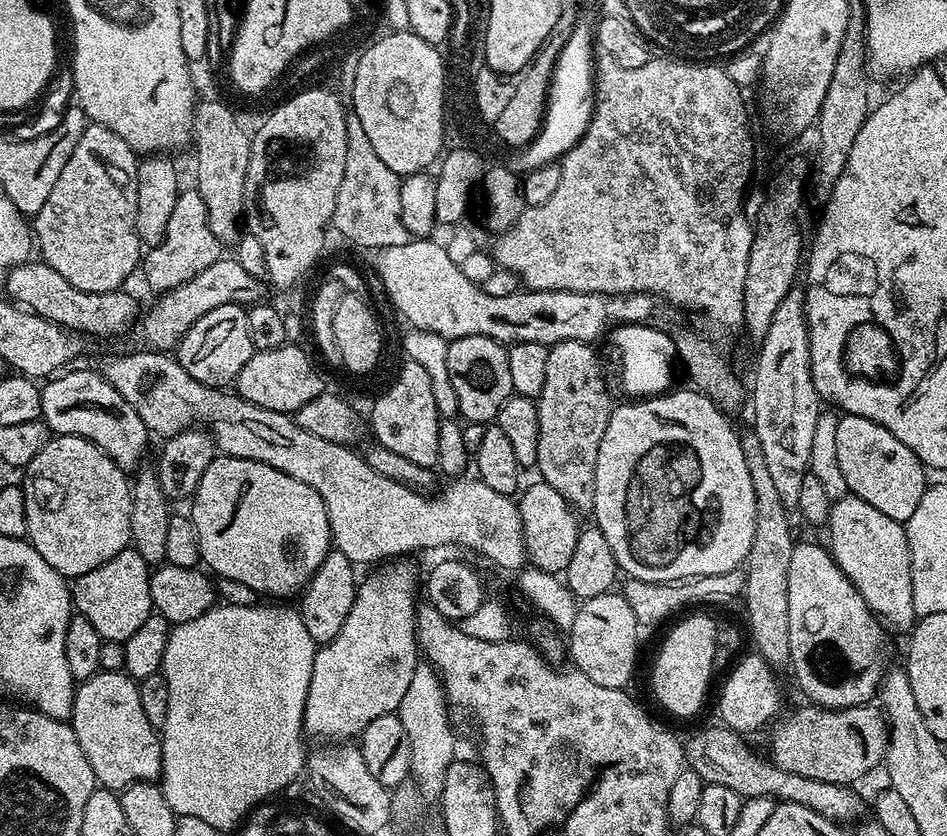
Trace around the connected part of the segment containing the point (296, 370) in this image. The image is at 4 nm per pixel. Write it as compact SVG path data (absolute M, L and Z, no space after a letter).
M287 342L276 349L262 349L253 351L250 362L246 362L246 366L242 366L242 370L238 374L234 385L235 395L242 397L246 402L254 402L254 406L262 406L266 410L274 410L275 412L287 412L294 414L302 406L306 406L306 402L310 402L310 398L318 398L320 392L325 391L326 384L320 377L318 369L312 365L312 360L300 348L295 348L295 343Z

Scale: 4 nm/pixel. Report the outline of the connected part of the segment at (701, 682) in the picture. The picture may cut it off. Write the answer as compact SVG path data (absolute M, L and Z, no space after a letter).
M688 616L668 632L656 661L652 664L652 692L672 716L692 716L708 696L708 683L714 679L714 650L717 621L708 616Z

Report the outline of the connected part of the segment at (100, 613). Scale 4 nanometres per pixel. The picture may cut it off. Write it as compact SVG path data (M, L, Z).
M129 546L122 549L110 562L102 562L98 570L90 570L90 574L75 577L70 584L72 603L79 615L85 616L98 630L101 641L128 640L154 609L150 598L150 566Z

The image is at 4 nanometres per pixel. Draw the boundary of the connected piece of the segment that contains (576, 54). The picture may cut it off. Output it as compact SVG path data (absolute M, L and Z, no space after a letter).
M584 18L577 19L576 28L570 34L552 75L552 86L548 89L548 103L544 123L533 140L523 151L524 168L531 170L540 165L555 163L580 140L592 117L594 103L594 28Z

